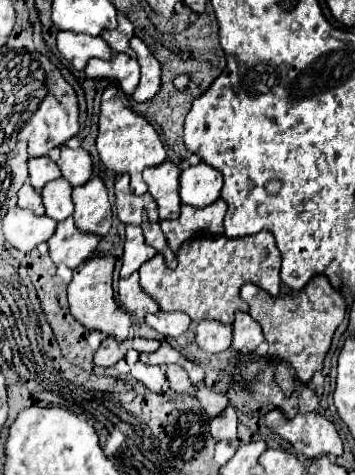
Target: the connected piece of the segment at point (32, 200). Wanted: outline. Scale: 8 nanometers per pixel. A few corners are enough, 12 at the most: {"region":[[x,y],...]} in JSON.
{"region":[[26,182],[18,192],[18,206],[44,214],[42,196]]}

